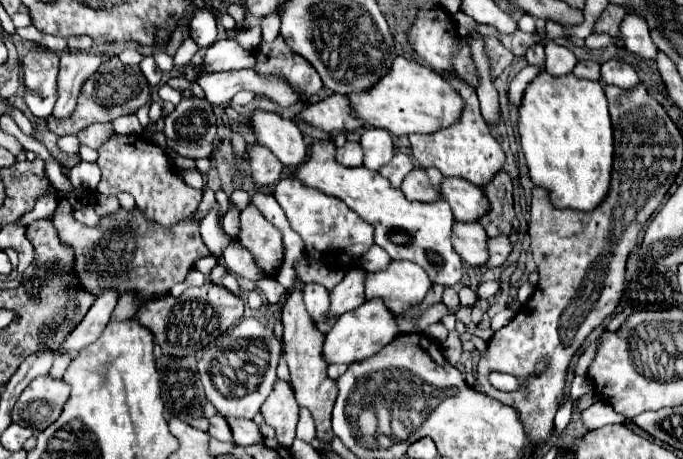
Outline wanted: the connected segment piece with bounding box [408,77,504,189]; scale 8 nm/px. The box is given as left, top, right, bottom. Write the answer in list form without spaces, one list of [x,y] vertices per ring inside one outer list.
[[[448,77],[448,81],[454,83],[454,87],[462,93],[462,97],[466,101],[464,113],[462,113],[460,121],[454,123],[454,127],[442,129],[432,135],[410,135],[408,139],[410,139],[410,147],[412,147],[412,157],[420,169],[436,167],[436,169],[440,169],[440,173],[444,177],[462,177],[482,189],[482,187],[486,187],[486,183],[490,183],[490,179],[496,175],[496,171],[502,171],[504,151],[498,145],[498,141],[490,135],[490,129],[480,115],[476,91],[472,87],[468,87],[468,83],[458,81],[456,77]]]

